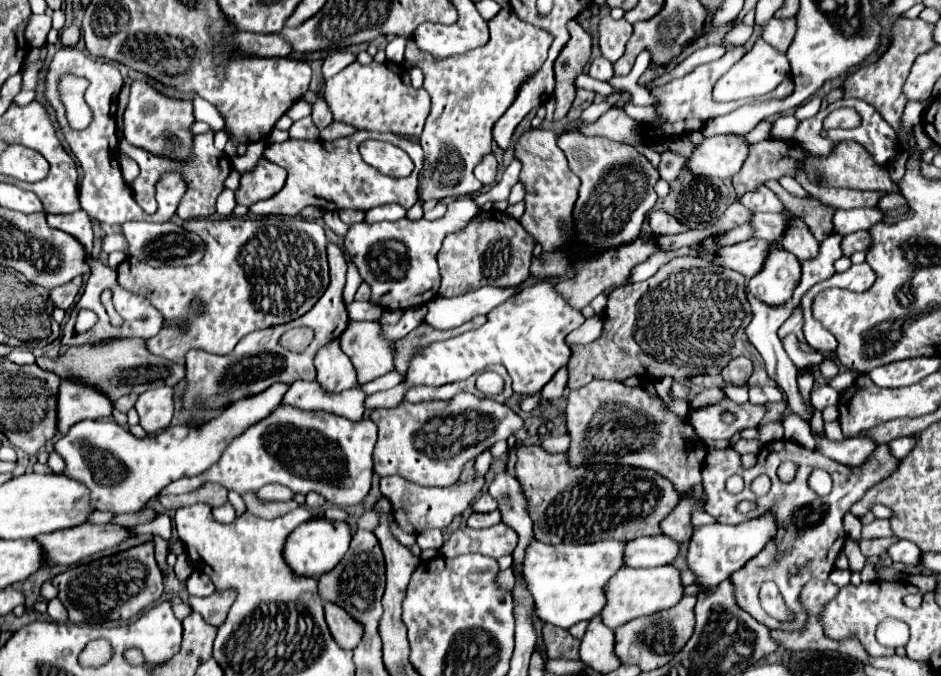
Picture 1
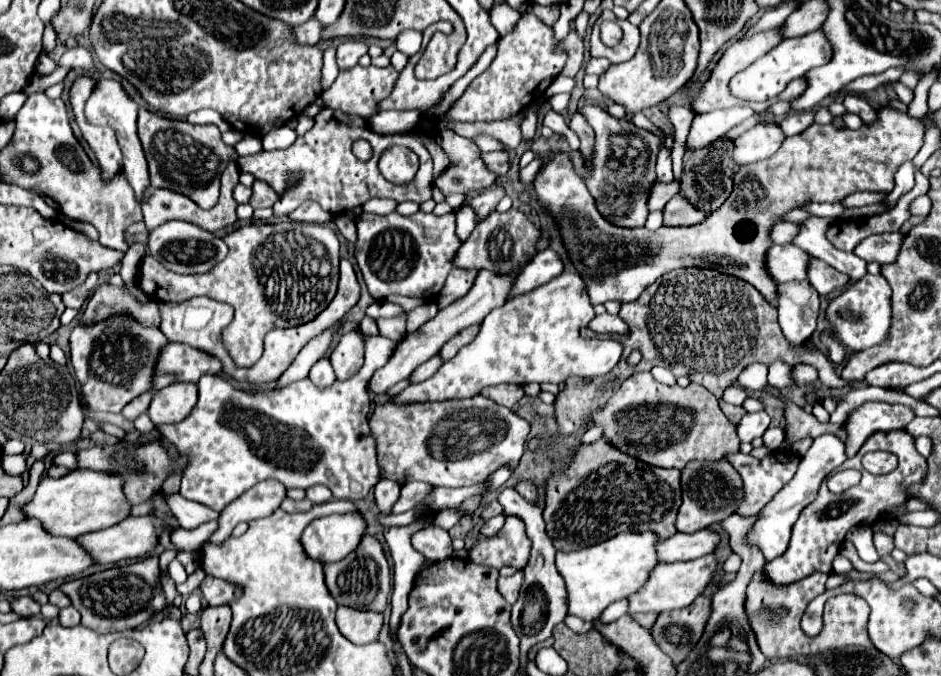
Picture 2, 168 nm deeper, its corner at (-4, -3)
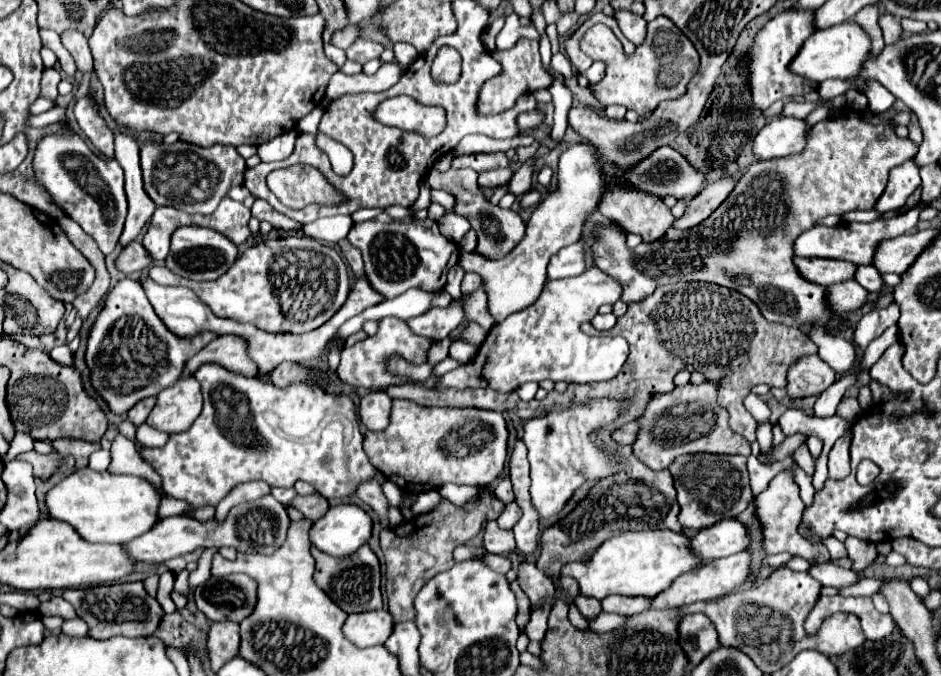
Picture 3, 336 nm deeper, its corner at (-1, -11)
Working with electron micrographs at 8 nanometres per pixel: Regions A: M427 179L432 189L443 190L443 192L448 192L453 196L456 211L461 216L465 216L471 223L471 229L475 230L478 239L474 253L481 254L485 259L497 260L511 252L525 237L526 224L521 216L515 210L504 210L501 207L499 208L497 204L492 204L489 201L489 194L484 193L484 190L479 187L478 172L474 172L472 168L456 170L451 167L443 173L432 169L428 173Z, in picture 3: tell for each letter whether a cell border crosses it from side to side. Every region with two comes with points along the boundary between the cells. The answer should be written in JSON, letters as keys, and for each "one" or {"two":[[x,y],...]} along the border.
{"A":"one"}

